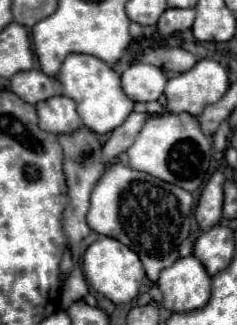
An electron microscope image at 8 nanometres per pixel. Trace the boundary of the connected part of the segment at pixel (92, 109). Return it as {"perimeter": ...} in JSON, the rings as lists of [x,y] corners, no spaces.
{"perimeter":[[[69,54],[65,62],[61,64],[59,74],[55,76],[57,82],[63,88],[63,94],[77,102],[77,112],[83,120],[83,124],[97,134],[107,134],[113,128],[121,126],[125,118],[133,110],[133,102],[121,92],[121,80],[111,66],[107,66],[103,60],[87,54]]]}

